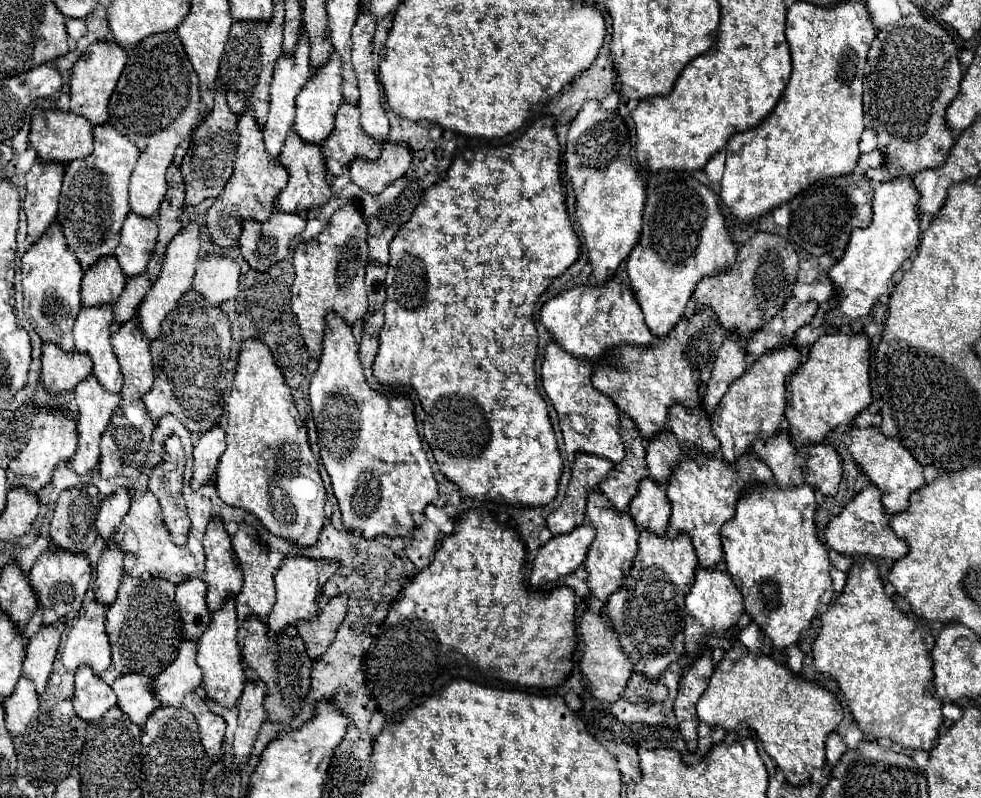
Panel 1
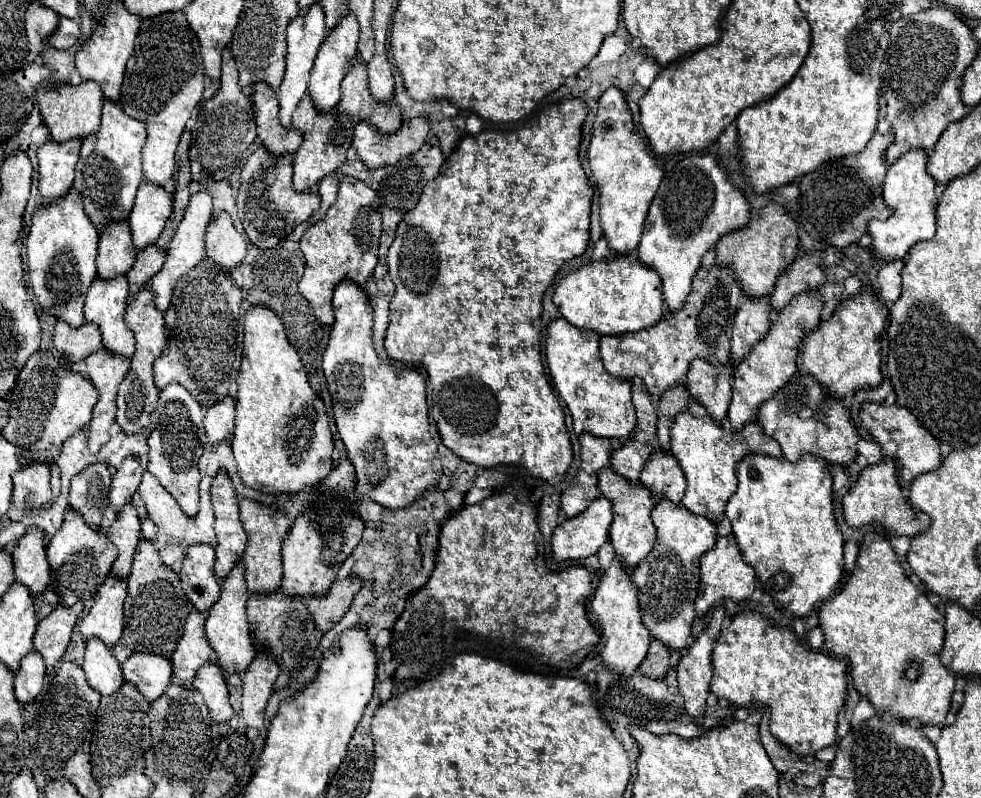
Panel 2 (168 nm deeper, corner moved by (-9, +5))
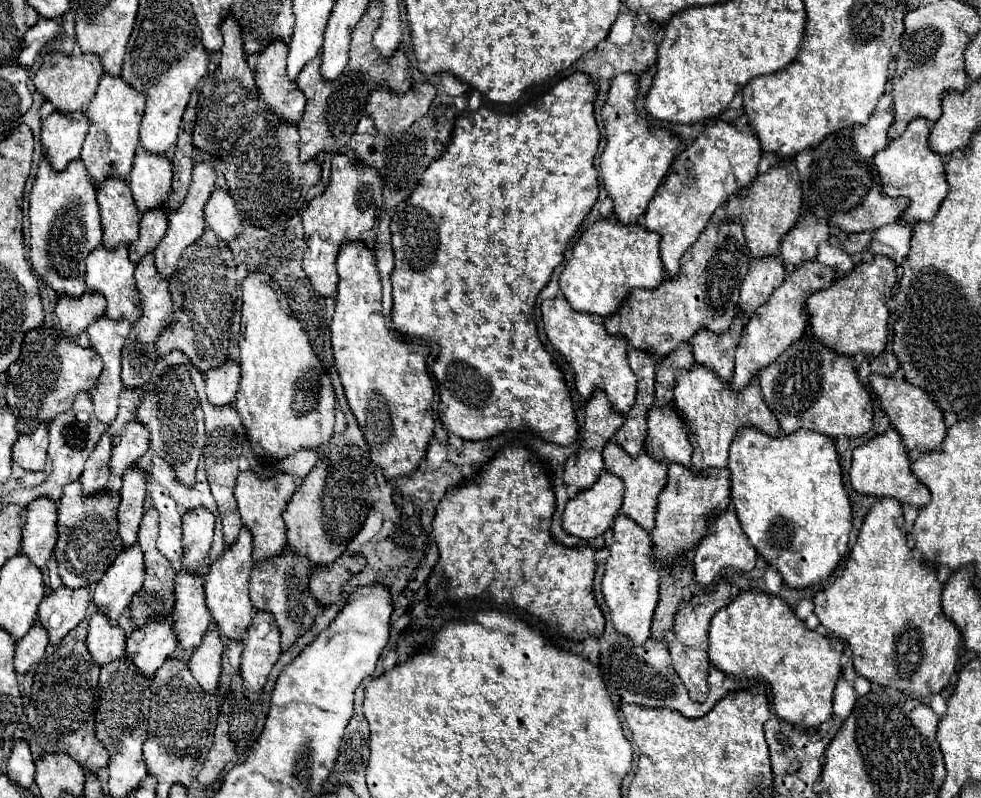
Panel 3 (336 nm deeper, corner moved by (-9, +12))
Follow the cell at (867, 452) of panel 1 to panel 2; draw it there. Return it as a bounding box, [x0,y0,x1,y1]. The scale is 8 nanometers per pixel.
[860,401,942,487]

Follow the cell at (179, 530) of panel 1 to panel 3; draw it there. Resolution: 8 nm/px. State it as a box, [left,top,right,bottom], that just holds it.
[138,366,206,486]

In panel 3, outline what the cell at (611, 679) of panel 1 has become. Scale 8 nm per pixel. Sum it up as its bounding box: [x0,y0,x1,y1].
[602,514,658,646]

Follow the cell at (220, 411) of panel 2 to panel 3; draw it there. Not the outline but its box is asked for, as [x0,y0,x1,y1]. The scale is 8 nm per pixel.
[206,360,240,406]

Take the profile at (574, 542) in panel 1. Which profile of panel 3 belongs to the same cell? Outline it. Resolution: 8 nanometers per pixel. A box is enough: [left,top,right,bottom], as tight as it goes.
[562,470,624,540]

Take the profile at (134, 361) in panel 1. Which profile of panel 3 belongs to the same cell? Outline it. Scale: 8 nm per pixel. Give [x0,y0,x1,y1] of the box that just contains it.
[122,254,172,390]

